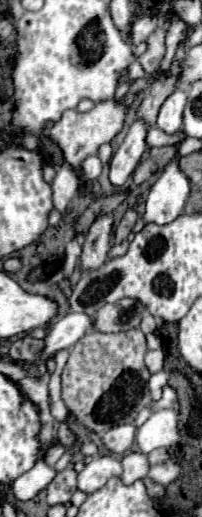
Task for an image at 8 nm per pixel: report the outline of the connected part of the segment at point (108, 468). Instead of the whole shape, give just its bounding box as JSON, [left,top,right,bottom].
[78,456,122,494]

